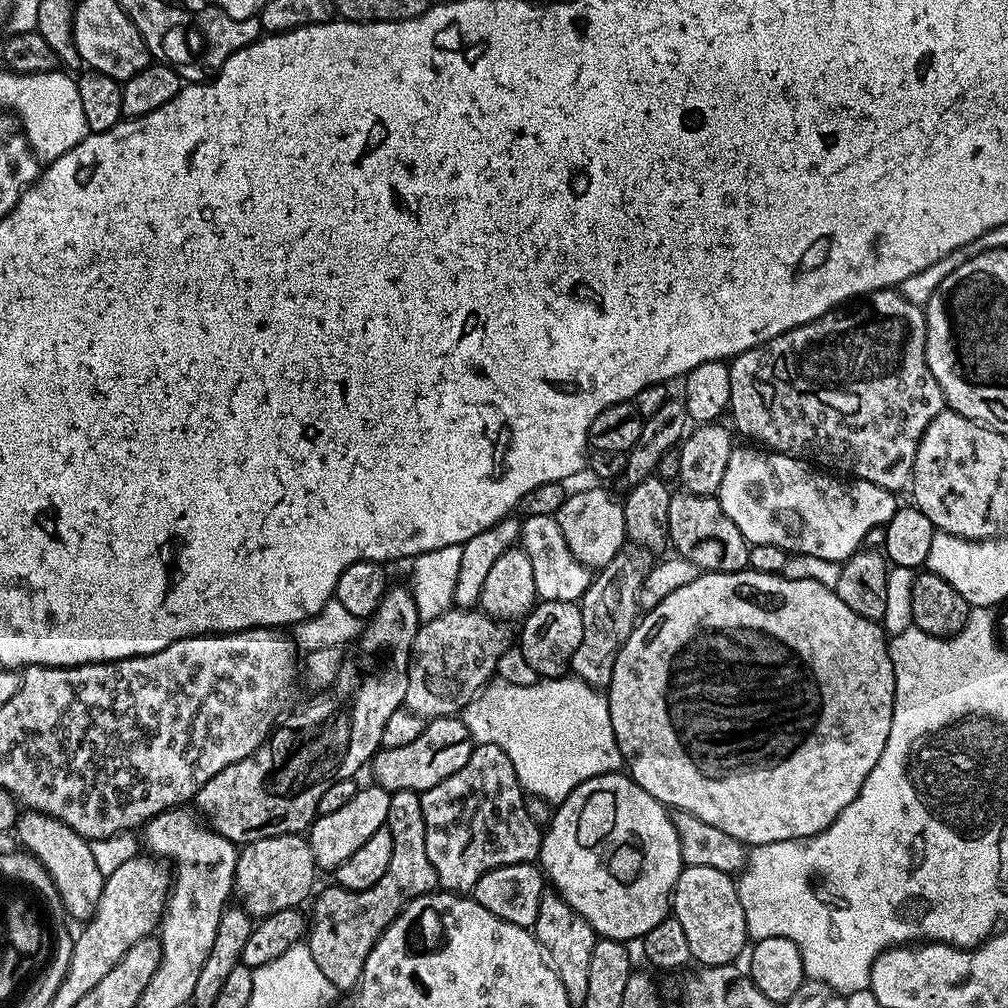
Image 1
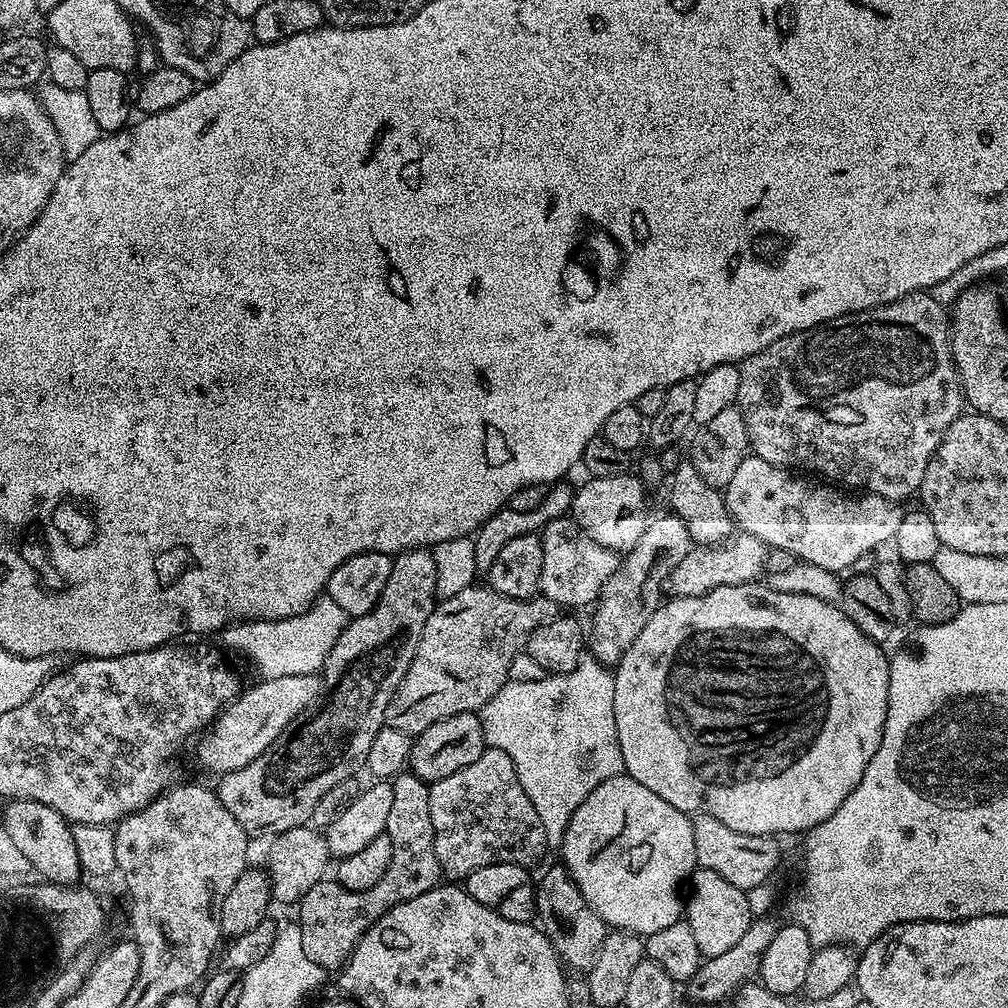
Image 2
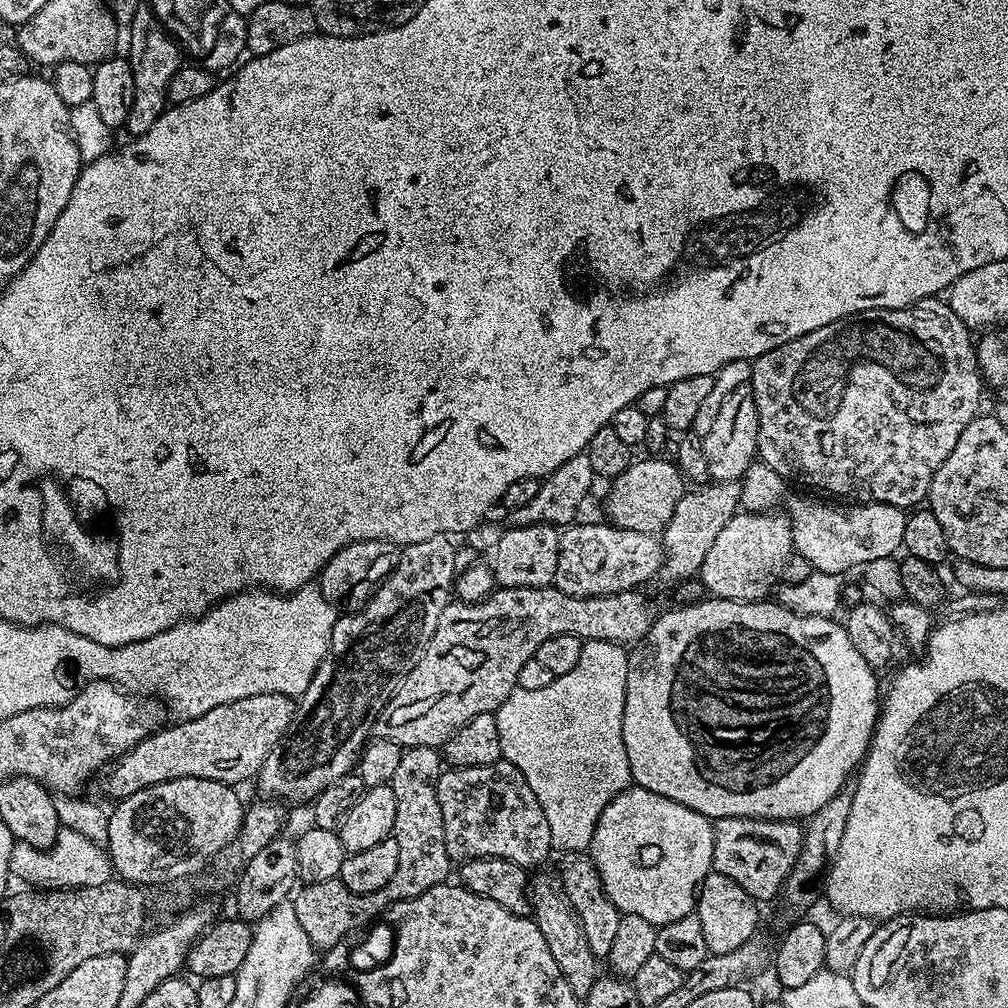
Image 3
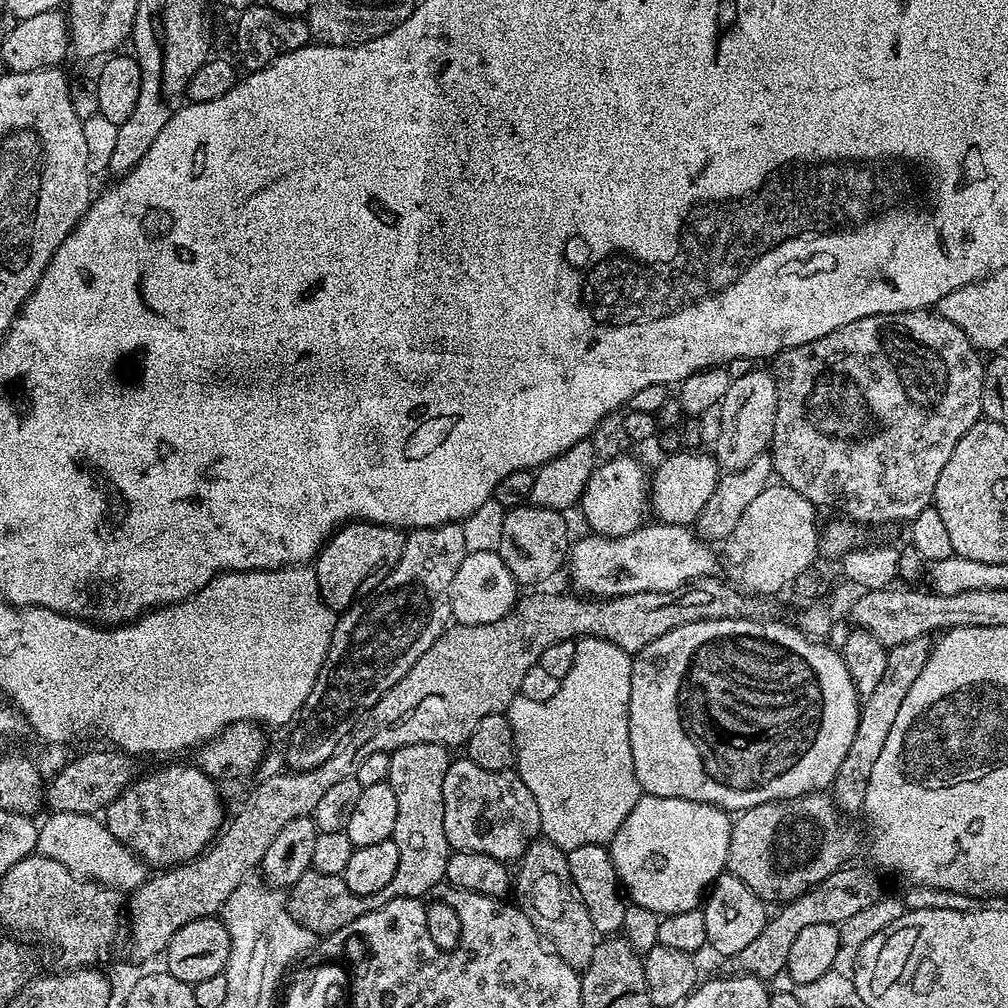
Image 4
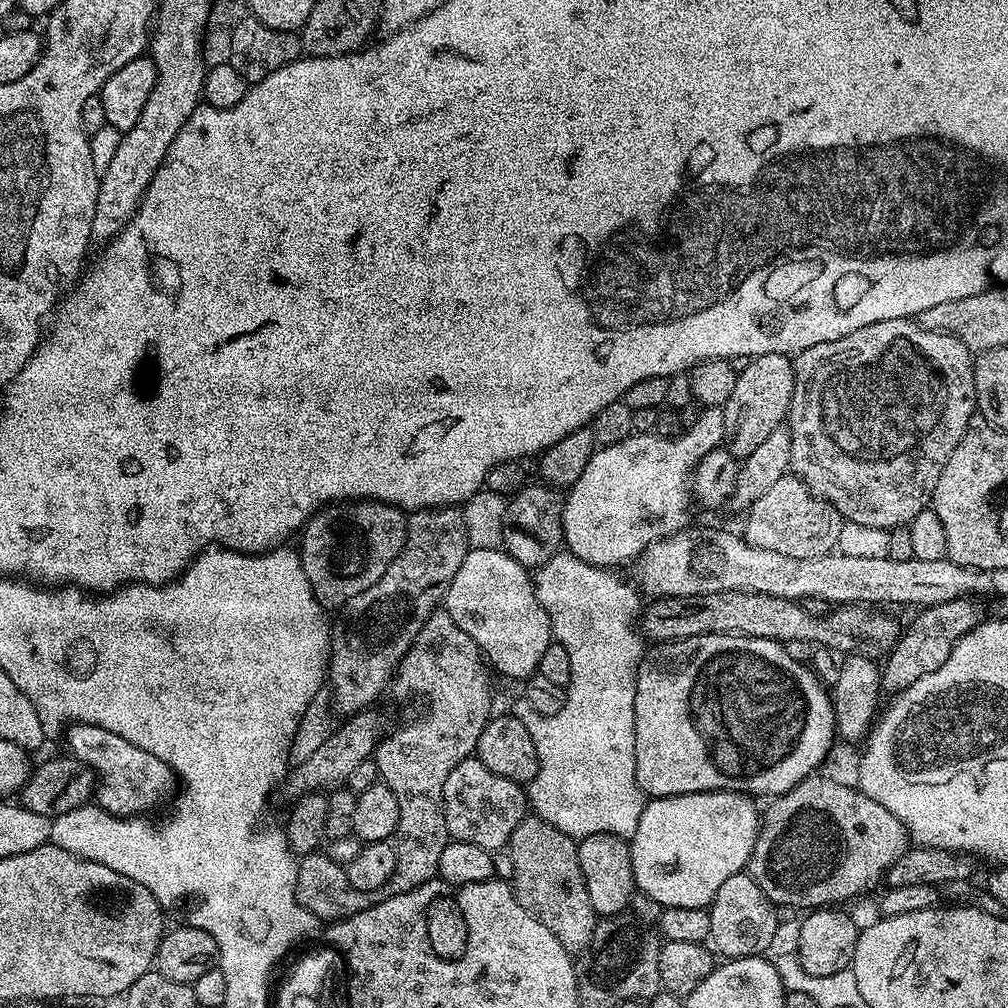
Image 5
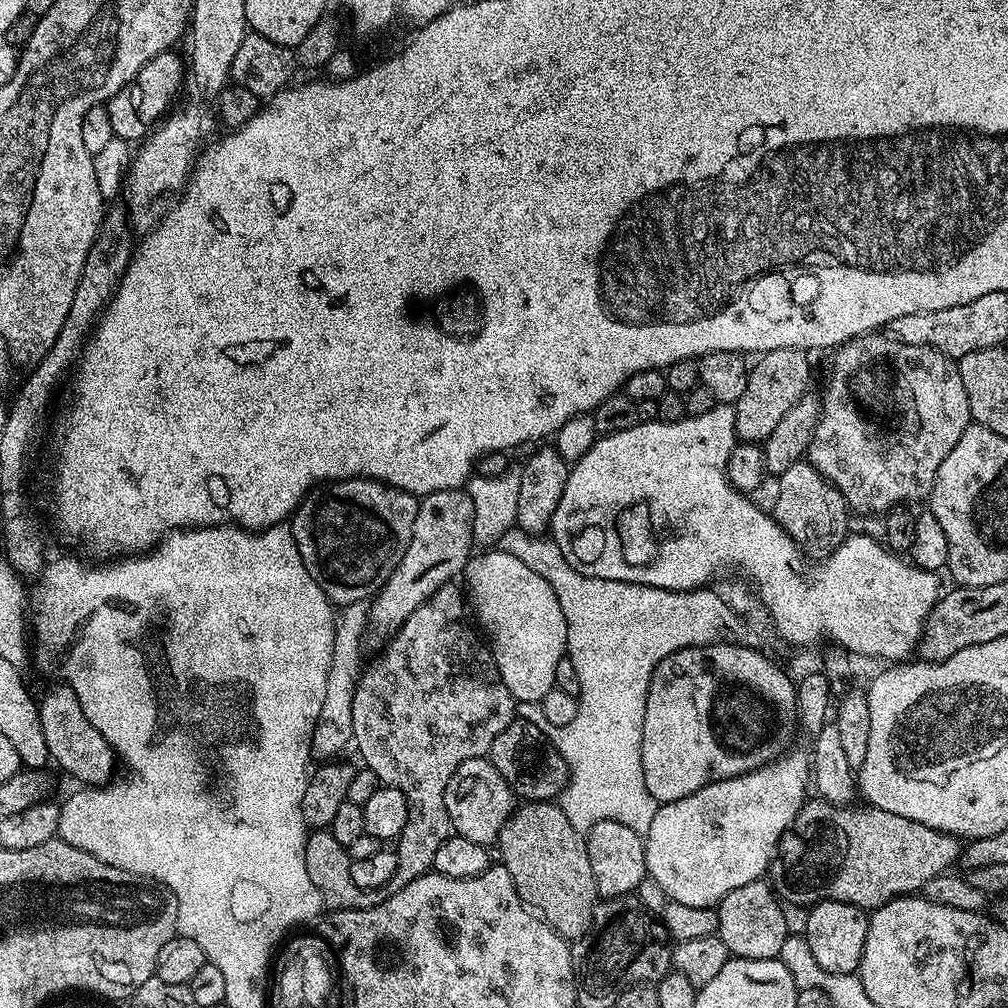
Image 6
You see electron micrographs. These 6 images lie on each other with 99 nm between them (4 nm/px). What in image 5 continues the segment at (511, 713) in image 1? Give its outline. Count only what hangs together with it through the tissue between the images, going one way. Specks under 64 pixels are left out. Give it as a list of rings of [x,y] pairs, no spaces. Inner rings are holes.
[[[567,550],[556,552],[554,558],[550,558],[550,562],[546,562],[540,568],[535,569],[534,583],[536,585],[536,596],[539,597],[540,604],[548,611],[555,643],[561,644],[566,650],[566,654],[570,654],[570,682],[564,693],[564,705],[562,706],[562,710],[558,710],[558,714],[543,716],[542,714],[533,712],[532,707],[523,702],[517,703],[518,706],[514,709],[514,715],[529,730],[530,738],[534,742],[534,750],[537,751],[539,768],[536,776],[533,777],[531,783],[526,788],[526,795],[530,801],[531,811],[539,816],[541,820],[550,822],[550,826],[562,830],[562,834],[572,837],[577,842],[585,840],[590,834],[614,834],[615,836],[631,838],[634,830],[638,830],[638,818],[642,818],[642,810],[646,803],[645,794],[638,786],[638,778],[636,777],[636,751],[634,750],[636,668],[646,652],[646,647],[644,648],[645,641],[638,631],[638,621],[642,616],[642,608],[640,612],[641,593],[638,591],[635,583],[629,582],[627,584],[622,577],[615,576],[616,574],[615,571],[607,568],[599,568],[593,564],[582,562],[582,558],[578,558],[575,554]]]

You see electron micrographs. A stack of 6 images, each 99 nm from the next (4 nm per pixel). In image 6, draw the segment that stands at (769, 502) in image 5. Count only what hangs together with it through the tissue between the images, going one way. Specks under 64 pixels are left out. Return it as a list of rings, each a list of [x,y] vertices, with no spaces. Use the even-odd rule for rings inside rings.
[[[802,458],[785,472],[779,473],[780,485],[776,488],[776,520],[790,534],[803,551],[812,558],[827,558],[843,540],[848,539],[850,509],[844,496],[826,477]]]

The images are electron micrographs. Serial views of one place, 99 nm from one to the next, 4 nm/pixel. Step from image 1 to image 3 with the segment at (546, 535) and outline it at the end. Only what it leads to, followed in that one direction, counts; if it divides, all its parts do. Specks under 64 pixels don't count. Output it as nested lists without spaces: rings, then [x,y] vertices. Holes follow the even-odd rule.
[[[607,522],[601,524],[573,523],[560,532],[560,549],[558,550],[558,570],[555,588],[571,596],[609,596],[615,592],[631,592],[639,589],[640,584],[655,577],[664,562],[664,549],[661,541],[653,533],[622,530],[614,528]]]

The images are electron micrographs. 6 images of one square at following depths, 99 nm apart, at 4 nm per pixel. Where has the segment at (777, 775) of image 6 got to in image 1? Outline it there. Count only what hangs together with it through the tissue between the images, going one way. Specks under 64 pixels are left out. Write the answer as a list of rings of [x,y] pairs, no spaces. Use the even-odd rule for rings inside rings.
[[[623,771],[607,772],[579,784],[553,812],[556,813],[553,814],[552,821],[549,822],[548,828],[546,824],[542,832],[539,867],[542,869],[547,883],[551,885],[554,891],[566,903],[574,906],[574,910],[578,910],[578,914],[582,914],[582,918],[586,918],[586,922],[590,922],[590,926],[596,932],[597,937],[621,942],[639,941],[647,932],[654,930],[654,926],[658,926],[658,922],[669,919],[672,907],[672,891],[678,882],[678,874],[686,865],[678,842],[678,830],[674,830],[672,812],[665,805],[660,804],[658,798],[646,794],[646,790],[642,790],[642,786],[638,786],[638,782],[634,782],[631,776]]]

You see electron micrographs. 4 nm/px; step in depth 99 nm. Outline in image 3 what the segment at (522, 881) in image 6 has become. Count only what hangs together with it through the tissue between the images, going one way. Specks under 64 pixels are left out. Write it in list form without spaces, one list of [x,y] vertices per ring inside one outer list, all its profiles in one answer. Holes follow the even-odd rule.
[[[555,875],[531,877],[530,915],[535,920],[538,930],[542,930],[542,938],[546,938],[546,946],[550,946],[554,962],[558,962],[558,970],[562,970],[562,978],[566,978],[570,990],[574,990],[576,997],[583,1002],[598,979],[598,971],[596,972],[598,957],[590,950],[578,918]]]

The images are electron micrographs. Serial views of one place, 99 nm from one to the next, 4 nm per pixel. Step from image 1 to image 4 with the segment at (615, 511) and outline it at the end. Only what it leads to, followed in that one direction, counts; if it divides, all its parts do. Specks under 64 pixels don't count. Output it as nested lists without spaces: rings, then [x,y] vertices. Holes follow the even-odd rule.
[[[685,450],[673,452],[663,457],[664,461],[656,468],[656,473],[650,476],[650,512],[657,521],[666,524],[682,524],[685,526],[695,525],[696,520],[702,514],[702,506],[710,502],[710,494],[718,486],[722,469],[716,463],[715,455],[704,453],[704,450]]]

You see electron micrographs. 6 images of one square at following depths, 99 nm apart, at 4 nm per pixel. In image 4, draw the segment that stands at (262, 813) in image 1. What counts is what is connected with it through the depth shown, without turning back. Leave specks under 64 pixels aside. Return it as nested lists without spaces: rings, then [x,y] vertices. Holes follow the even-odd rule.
[[[459,523],[409,531],[402,558],[398,558],[388,577],[347,612],[339,613],[324,665],[300,711],[300,728],[291,729],[289,769],[305,772],[322,766],[374,702],[384,699],[392,687],[402,682],[414,662],[449,627],[450,582],[454,582],[454,574],[458,574],[466,555],[462,532]]]

